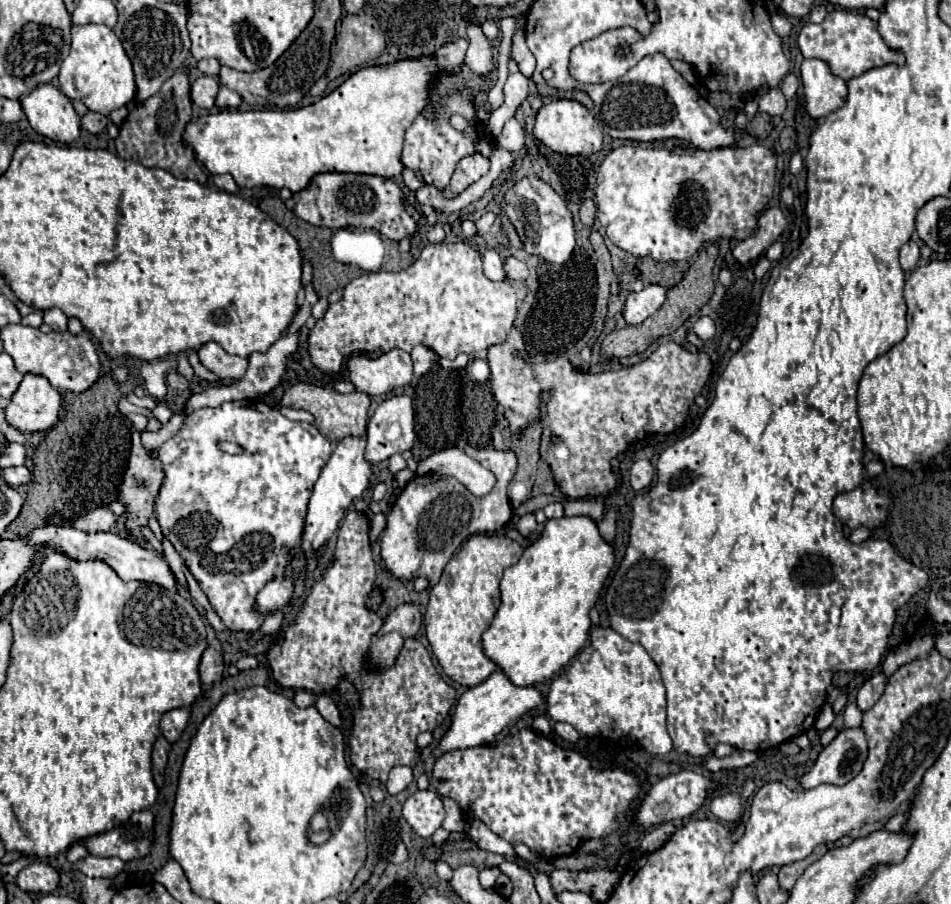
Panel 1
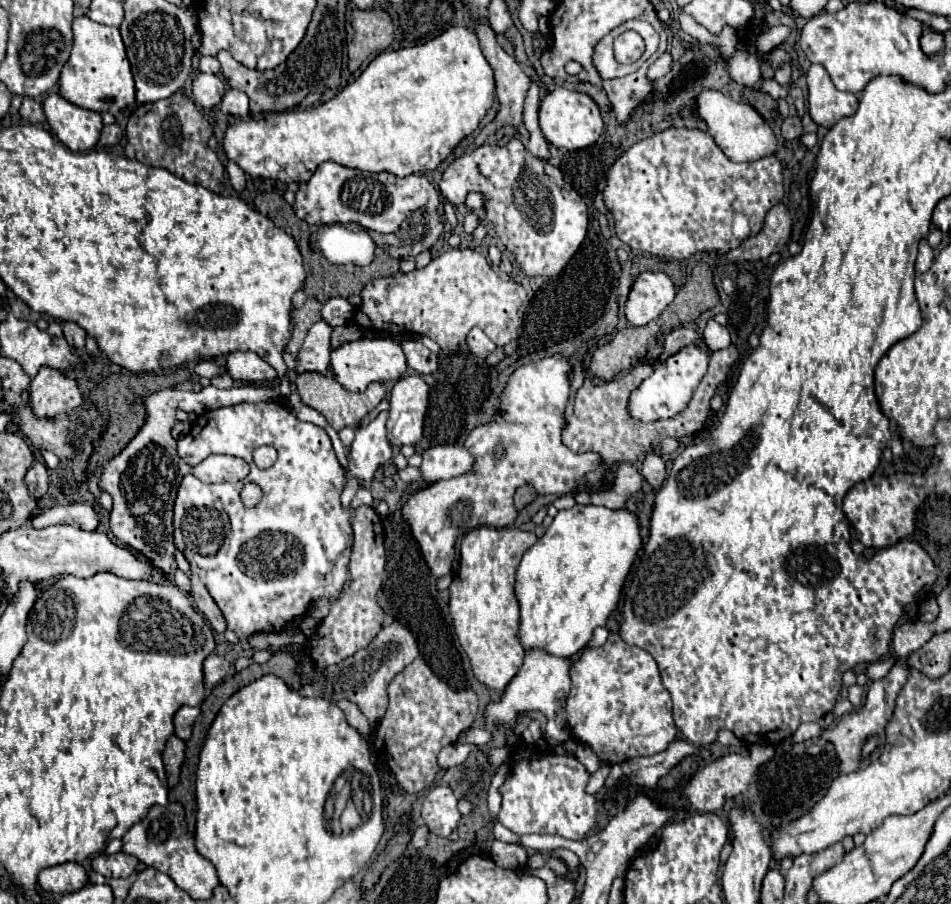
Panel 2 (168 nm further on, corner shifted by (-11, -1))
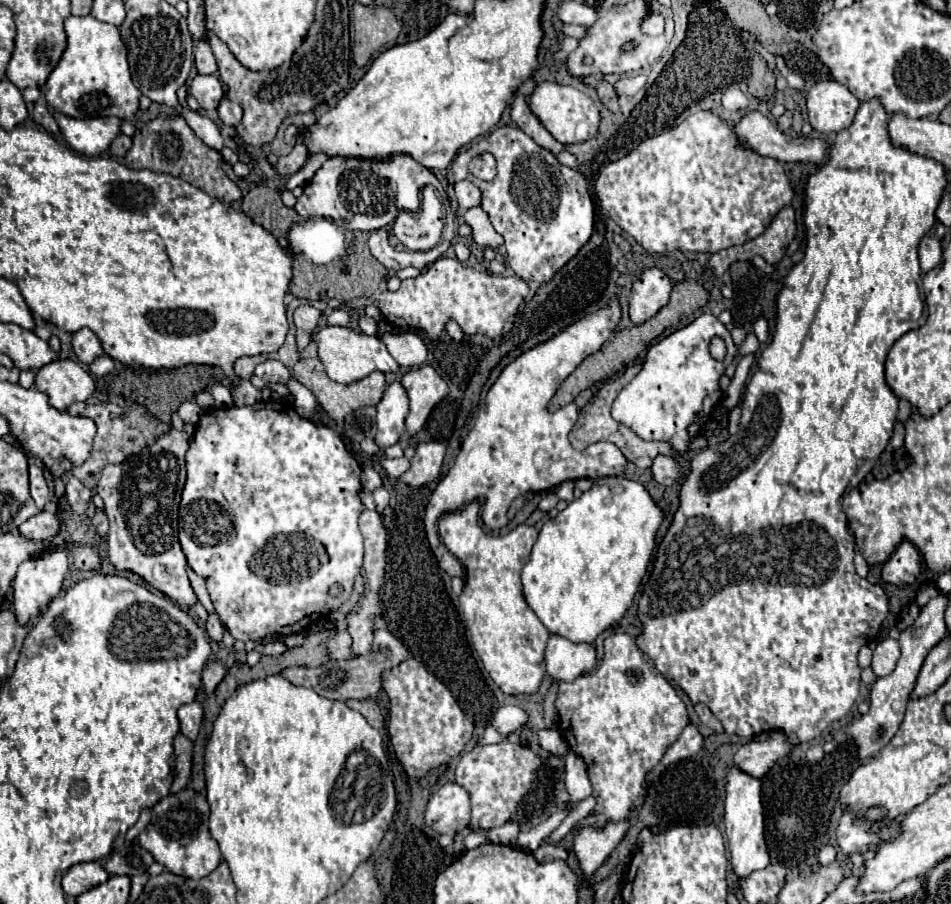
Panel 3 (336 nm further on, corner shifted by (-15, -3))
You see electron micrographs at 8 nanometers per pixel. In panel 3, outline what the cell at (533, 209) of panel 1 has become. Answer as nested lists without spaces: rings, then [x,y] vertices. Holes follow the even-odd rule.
[[[514,125],[498,127],[460,151],[446,177],[448,183],[468,179],[482,191],[482,209],[490,215],[494,229],[504,237],[506,263],[524,281],[546,283],[552,279],[594,231],[594,203],[586,179],[578,171],[558,163],[554,153],[540,147]],[[484,151],[490,151],[498,161],[498,175],[492,181],[480,181],[468,171],[470,157]]]

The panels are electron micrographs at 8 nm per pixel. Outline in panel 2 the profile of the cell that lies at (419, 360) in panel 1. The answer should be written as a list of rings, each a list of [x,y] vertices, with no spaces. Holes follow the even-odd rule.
[[[402,341],[400,343],[404,353],[406,353],[406,359],[408,359],[408,367],[420,375],[430,375],[438,369],[438,359],[430,353],[428,347],[424,347],[420,341]]]

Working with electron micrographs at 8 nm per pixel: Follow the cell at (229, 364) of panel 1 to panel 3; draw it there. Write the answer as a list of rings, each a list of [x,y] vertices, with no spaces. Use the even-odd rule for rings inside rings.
[[[264,361],[256,367],[256,377],[266,383],[288,383],[290,369],[280,361]]]

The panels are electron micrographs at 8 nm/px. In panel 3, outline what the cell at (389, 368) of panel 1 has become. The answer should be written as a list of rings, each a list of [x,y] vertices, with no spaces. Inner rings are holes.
[[[318,325],[310,339],[318,347],[318,357],[328,373],[330,379],[338,383],[352,383],[358,379],[364,379],[372,371],[382,371],[382,373],[394,373],[400,369],[400,365],[392,359],[384,343],[376,337],[370,337],[366,333],[358,333],[350,327],[332,327],[332,325]]]

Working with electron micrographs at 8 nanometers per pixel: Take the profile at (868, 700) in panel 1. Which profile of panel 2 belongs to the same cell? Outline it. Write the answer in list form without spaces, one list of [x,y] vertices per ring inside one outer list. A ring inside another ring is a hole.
[[[894,665],[884,679],[874,681],[870,685],[864,709],[858,711],[856,717],[842,717],[840,723],[832,729],[830,741],[836,747],[836,755],[838,755],[838,761],[840,761],[840,775],[866,769],[870,763],[874,763],[880,757],[880,753],[884,751],[884,743],[886,743],[884,725],[892,717],[898,691],[906,683],[906,677],[908,677],[908,667],[906,665]]]

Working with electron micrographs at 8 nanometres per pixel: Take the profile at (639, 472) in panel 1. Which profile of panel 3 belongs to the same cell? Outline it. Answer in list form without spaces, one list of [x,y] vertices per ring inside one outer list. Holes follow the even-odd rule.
[[[658,455],[650,469],[652,469],[652,477],[664,487],[674,485],[680,477],[680,471],[682,471],[680,463],[674,457],[668,457],[668,455]]]

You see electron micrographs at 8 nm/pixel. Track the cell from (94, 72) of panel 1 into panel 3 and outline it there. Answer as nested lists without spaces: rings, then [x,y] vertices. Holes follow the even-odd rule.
[[[90,15],[86,17],[68,17],[64,21],[68,35],[66,49],[60,57],[60,63],[52,69],[44,83],[46,103],[72,119],[90,119],[90,117],[108,117],[116,115],[120,119],[130,119],[140,111],[140,89],[132,83],[126,47],[120,39],[116,25],[102,23]]]

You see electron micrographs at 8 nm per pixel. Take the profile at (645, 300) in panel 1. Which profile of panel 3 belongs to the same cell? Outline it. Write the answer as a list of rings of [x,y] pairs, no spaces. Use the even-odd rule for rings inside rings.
[[[646,269],[632,285],[630,291],[630,321],[644,323],[654,317],[670,299],[672,283],[664,271]]]

